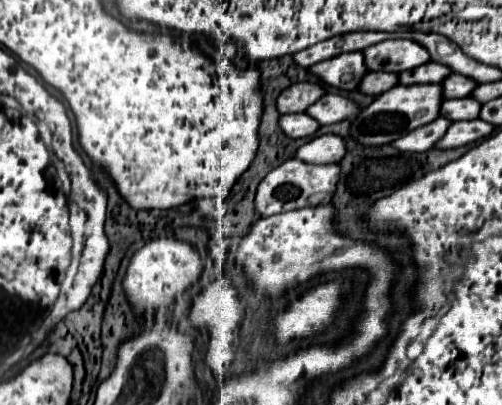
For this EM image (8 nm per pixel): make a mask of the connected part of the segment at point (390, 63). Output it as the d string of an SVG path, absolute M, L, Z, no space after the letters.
M409 39L383 41L367 47L367 51L363 53L369 71L391 71L391 73L415 69L431 59L423 45Z

